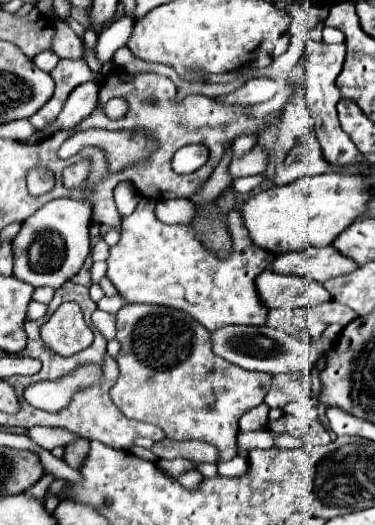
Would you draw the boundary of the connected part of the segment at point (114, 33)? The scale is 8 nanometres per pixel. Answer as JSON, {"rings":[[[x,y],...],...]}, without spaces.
{"rings":[[[124,16],[124,18],[120,18],[120,20],[114,20],[108,28],[104,28],[104,30],[98,34],[98,42],[96,42],[96,48],[94,48],[94,56],[96,56],[102,64],[112,62],[114,52],[126,44],[126,40],[130,38],[132,24],[134,24],[134,20]]]}

